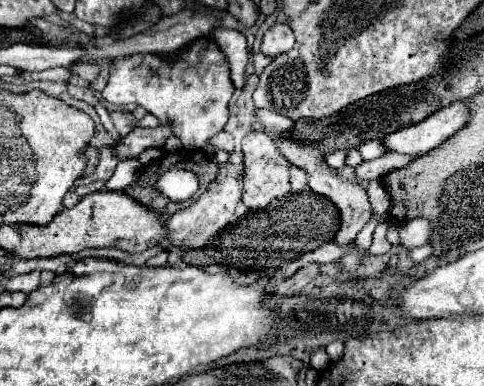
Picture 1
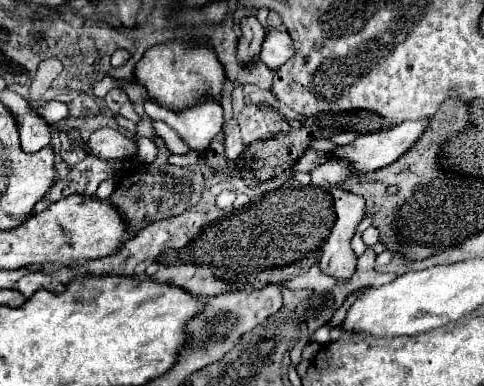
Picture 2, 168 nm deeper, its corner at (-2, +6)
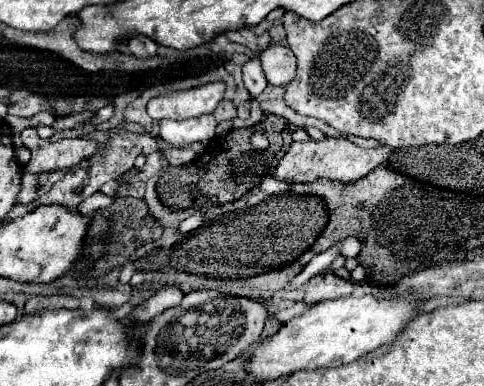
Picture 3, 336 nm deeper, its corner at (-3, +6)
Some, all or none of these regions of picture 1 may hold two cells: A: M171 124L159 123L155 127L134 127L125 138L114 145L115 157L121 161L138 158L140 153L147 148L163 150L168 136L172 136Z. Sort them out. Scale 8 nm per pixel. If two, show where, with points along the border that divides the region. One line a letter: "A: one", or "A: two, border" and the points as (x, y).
A: one

